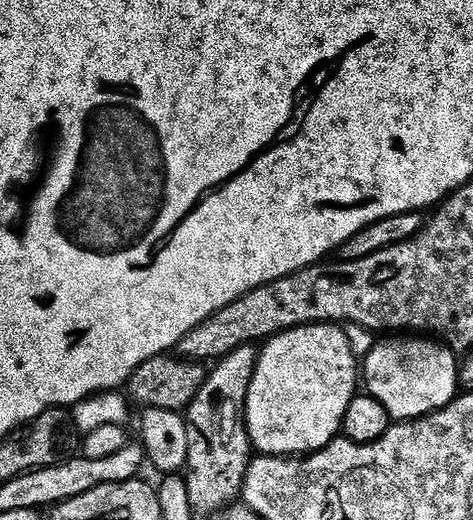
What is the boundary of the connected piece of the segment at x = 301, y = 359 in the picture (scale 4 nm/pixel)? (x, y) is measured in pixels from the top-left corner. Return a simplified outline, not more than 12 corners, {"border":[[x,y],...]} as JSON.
{"border":[[336,323],[259,350],[244,423],[257,454],[337,440],[358,359]]}

